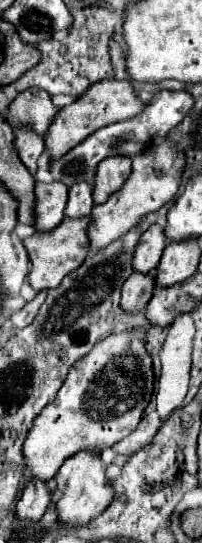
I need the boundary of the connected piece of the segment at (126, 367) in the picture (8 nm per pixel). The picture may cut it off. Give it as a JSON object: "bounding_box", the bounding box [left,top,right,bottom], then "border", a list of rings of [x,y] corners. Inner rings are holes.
{"bounding_box":[23,330,153,480],"border":[[[145,330],[113,332],[69,370],[55,400],[41,410],[27,434],[23,456],[31,476],[51,480],[61,464],[79,450],[101,452],[131,434],[153,394],[153,362],[145,350]]]}

